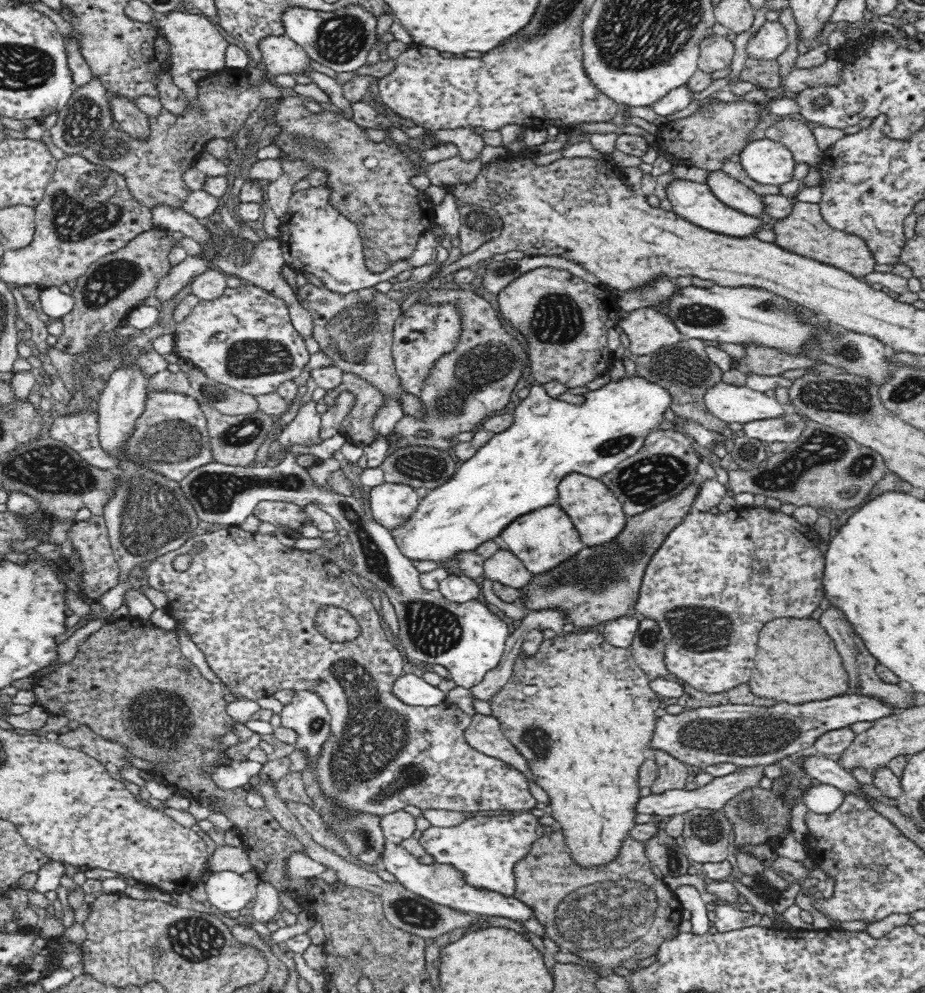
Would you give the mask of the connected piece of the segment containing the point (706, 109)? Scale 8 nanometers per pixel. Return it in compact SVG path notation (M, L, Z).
M742 98L704 104L690 116L657 126L654 140L656 150L674 165L696 166L706 171L720 170L725 160L738 155L752 141L751 132L759 123L761 112L760 105Z

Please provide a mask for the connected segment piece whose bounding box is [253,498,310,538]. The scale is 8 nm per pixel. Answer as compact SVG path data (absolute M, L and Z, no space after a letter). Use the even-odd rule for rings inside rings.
M266 498L256 504L253 514L262 522L270 522L270 524L274 524L274 526L277 527L286 526L286 528L290 528L288 538L290 534L296 532L298 528L302 528L302 526L306 526L306 524L310 523L310 519L308 518L306 511L302 511L302 507L292 503L268 500Z

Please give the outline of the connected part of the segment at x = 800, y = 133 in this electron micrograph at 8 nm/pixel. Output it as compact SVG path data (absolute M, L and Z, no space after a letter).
M780 118L777 123L766 128L762 136L786 146L797 165L819 167L822 151L818 149L816 139L806 125L806 121Z

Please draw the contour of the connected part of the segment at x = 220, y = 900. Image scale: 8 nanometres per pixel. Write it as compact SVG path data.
M232 870L210 871L204 886L210 904L224 914L242 910L254 896L250 882Z

